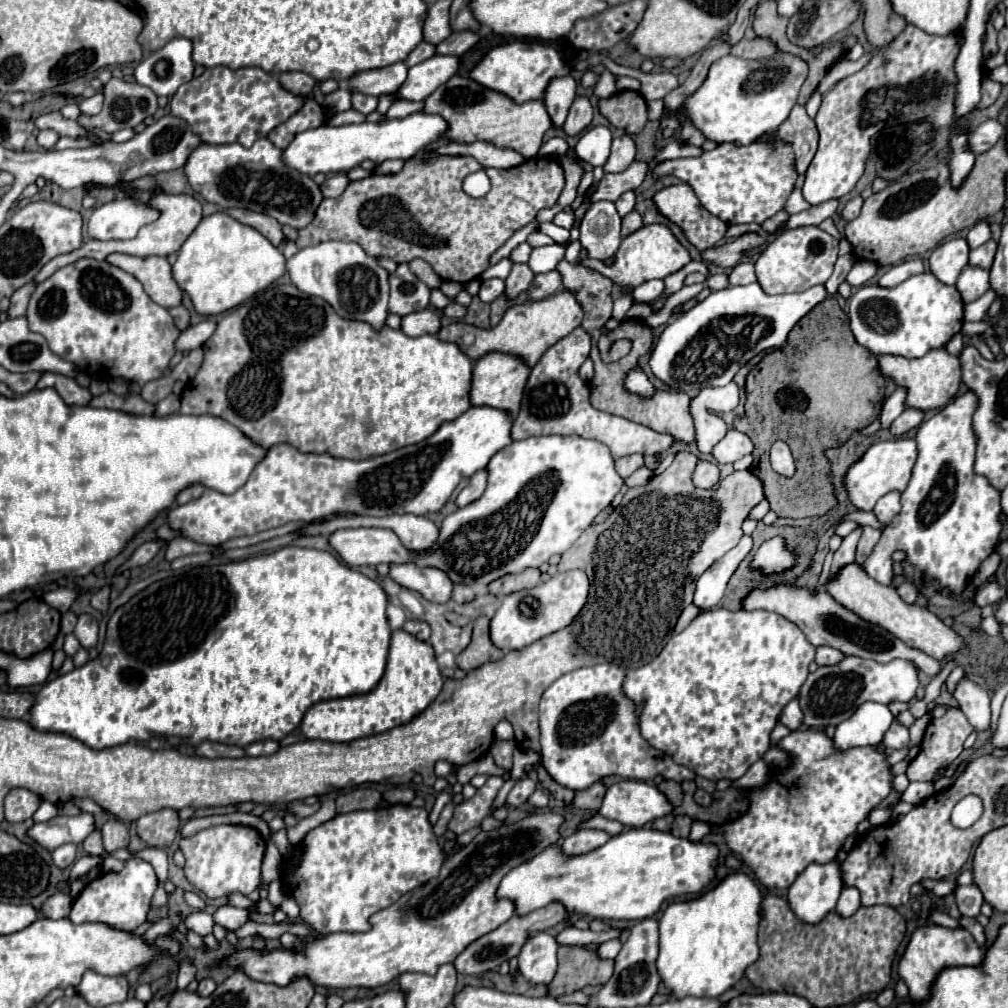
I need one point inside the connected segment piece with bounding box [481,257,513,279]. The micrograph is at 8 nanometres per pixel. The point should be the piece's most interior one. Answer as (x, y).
(501, 269)

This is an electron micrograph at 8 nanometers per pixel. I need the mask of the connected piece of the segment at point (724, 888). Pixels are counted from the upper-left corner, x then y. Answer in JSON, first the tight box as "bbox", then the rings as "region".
{"bbox":[657,873,761,999],"region":[[[733,873],[725,877],[715,889],[707,891],[705,895],[683,901],[671,903],[663,917],[659,919],[659,957],[657,957],[657,971],[661,975],[663,985],[673,993],[675,999],[683,997],[719,997],[727,989],[731,989],[743,975],[745,969],[757,961],[759,947],[757,947],[757,929],[761,921],[761,889],[759,885],[745,873]]]}

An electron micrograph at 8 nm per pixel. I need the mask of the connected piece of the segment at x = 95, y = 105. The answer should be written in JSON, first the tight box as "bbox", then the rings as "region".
{"bbox":[79,93,103,115],"region":[[[97,93],[97,95],[89,97],[89,99],[83,99],[79,103],[79,109],[81,109],[83,115],[97,115],[101,111],[101,107],[103,107],[103,95],[101,93]]]}

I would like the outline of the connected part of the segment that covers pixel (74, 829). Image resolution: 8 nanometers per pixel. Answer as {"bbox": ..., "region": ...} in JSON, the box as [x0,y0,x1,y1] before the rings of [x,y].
{"bbox":[29,813,95,851],"region":[[[79,813],[73,817],[57,815],[47,823],[35,823],[29,829],[29,835],[39,845],[53,851],[65,843],[83,843],[91,831],[95,831],[95,817],[91,813]]]}

